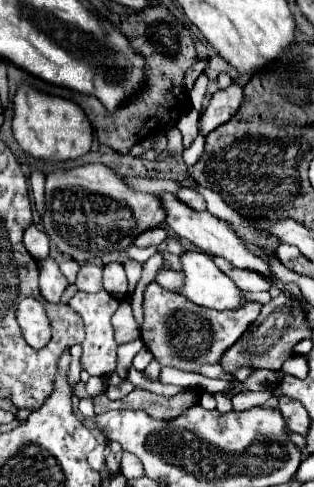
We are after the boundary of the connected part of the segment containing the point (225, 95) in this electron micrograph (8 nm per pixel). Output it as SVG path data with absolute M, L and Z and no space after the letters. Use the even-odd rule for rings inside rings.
M231 83L227 89L213 93L209 107L201 117L201 131L207 135L227 119L235 115L243 101L243 87L239 83Z

